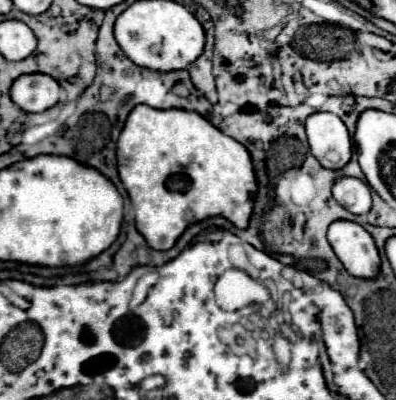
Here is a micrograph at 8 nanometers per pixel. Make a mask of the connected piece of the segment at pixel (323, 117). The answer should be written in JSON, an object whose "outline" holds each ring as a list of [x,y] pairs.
{"outline":[[[313,113],[305,121],[311,153],[327,169],[341,169],[351,159],[351,137],[335,113]]]}

